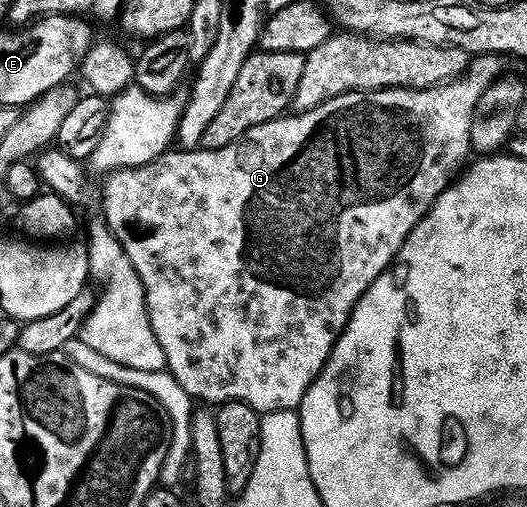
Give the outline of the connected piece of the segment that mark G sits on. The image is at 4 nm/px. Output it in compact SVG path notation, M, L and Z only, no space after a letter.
M499 56L476 57L463 77L428 90L374 90L368 94L342 94L312 110L295 112L261 124L241 140L229 144L229 148L175 148L144 166L117 170L106 175L102 221L113 232L113 236L117 236L137 276L141 276L149 320L157 336L157 344L161 344L165 352L167 370L190 398L199 404L240 402L253 408L261 416L286 410L298 411L302 407L309 388L325 368L337 340L349 324L355 305L391 267L417 224L421 224L424 216L435 207L435 201L447 191L460 173L463 146L465 150L471 144L469 128L473 124L477 100L485 96L494 82L504 77L503 62L504 59Z

